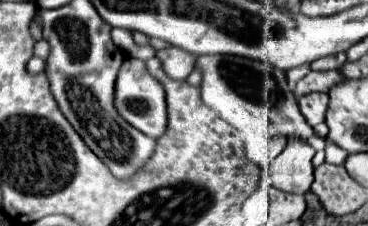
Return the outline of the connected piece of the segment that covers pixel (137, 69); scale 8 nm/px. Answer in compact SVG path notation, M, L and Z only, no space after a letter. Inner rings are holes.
M127 58L119 70L117 76L117 88L115 88L115 108L119 114L137 130L151 138L163 136L167 130L167 104L165 104L165 90L157 78L153 78L145 66L143 60Z

